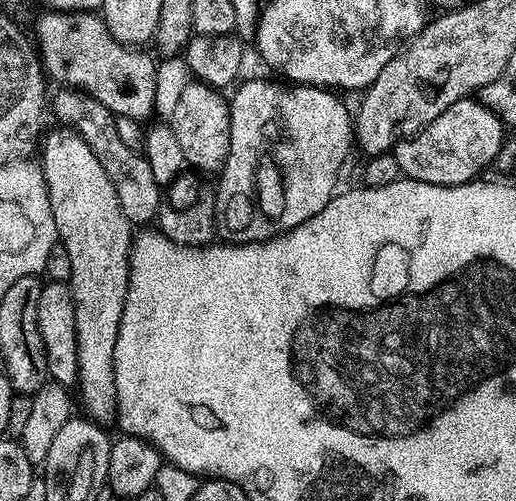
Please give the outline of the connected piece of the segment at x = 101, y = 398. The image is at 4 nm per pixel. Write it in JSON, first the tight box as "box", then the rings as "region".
{"box":[41,125,133,424],"region":[[[60,125],[51,135],[48,133],[41,142],[41,165],[43,179],[49,192],[49,204],[53,212],[53,224],[59,233],[58,241],[69,252],[73,264],[70,287],[77,324],[77,360],[79,361],[79,380],[77,391],[83,401],[82,413],[91,421],[100,424],[116,421],[115,409],[115,349],[117,332],[121,328],[121,316],[129,292],[129,272],[131,271],[131,244],[133,227],[128,222],[125,212],[121,212],[121,200],[113,180],[101,168],[101,160],[93,156],[93,148],[69,126]]]}

